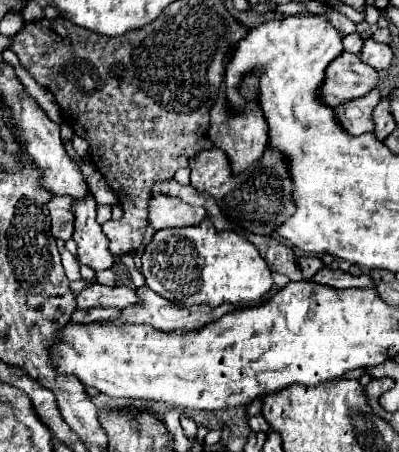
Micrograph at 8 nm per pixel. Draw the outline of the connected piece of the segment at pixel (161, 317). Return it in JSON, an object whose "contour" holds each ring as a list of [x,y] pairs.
{"contour":[[[148,286],[138,288],[138,296],[142,304],[138,306],[128,306],[122,310],[120,322],[130,322],[130,324],[148,324],[154,326],[156,330],[162,332],[174,332],[174,330],[196,330],[200,326],[206,326],[208,322],[214,322],[222,314],[234,310],[234,306],[178,306],[174,302],[166,302],[160,294],[150,290]]]}

